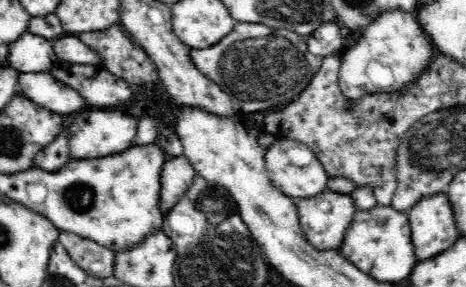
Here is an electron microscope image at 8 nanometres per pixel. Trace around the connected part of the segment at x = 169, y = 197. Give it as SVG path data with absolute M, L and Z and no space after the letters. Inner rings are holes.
M184 155L169 157L162 167L160 209L166 213L184 197L197 176L192 164Z

